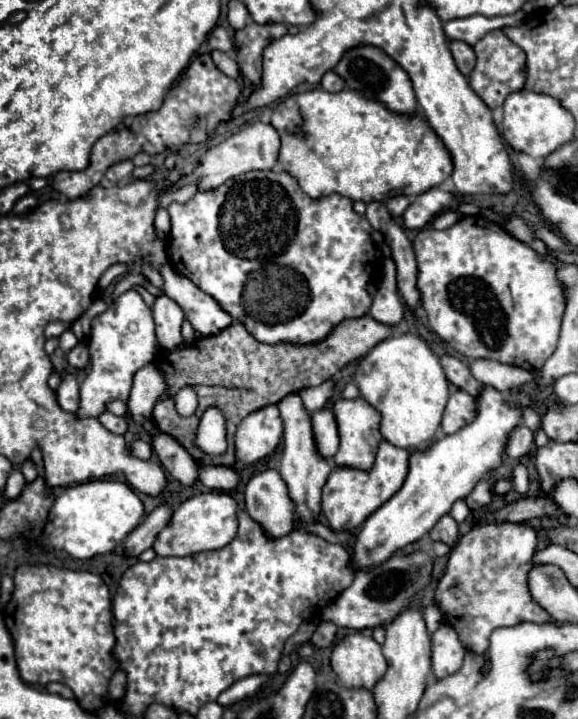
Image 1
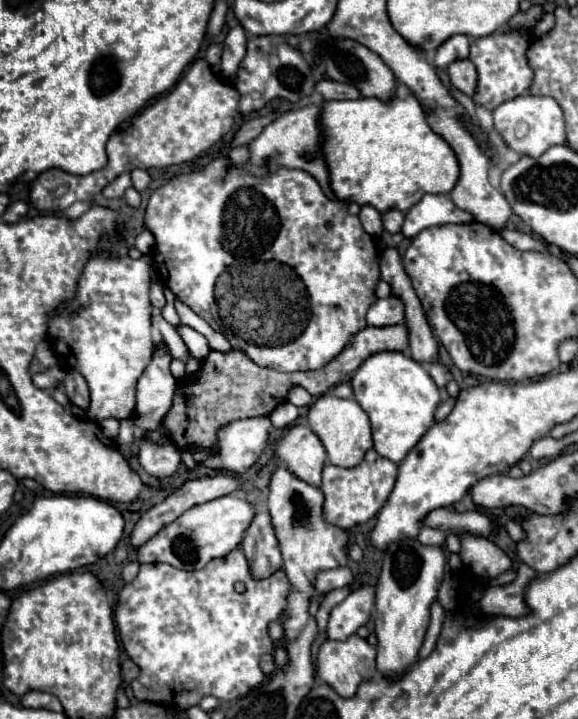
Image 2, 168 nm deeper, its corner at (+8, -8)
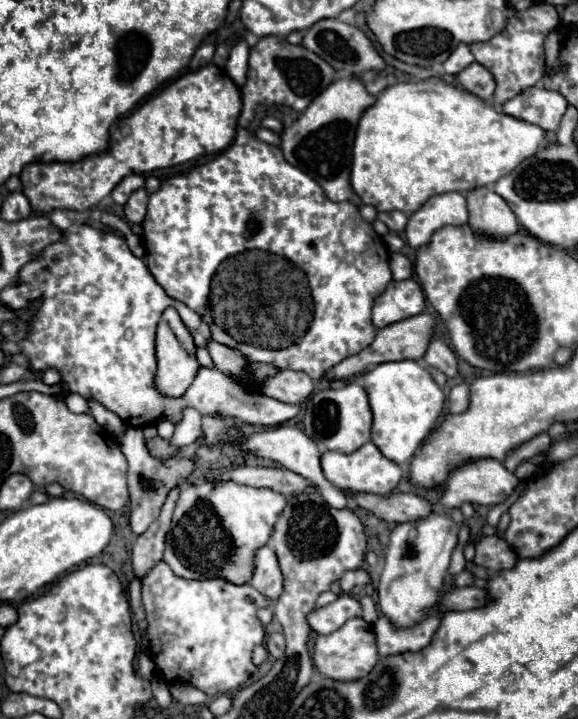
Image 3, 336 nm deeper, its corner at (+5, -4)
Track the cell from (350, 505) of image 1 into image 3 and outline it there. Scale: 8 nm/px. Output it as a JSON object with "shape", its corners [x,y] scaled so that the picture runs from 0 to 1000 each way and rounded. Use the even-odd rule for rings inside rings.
{"shape":[[[645,615],[628,618],[618,629],[593,631],[593,629],[559,629],[555,631],[555,654],[569,670],[576,670],[587,682],[618,687],[618,684],[645,684],[645,687],[676,687],[690,668],[694,668],[694,651],[670,640],[656,623]]]}

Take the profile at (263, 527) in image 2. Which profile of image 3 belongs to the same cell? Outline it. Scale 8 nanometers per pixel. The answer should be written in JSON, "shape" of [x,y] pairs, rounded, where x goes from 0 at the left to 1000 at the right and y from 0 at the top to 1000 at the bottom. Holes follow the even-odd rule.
{"shape":[[[455,759],[441,773],[441,798],[434,815],[469,837],[476,837],[490,823],[490,798],[483,793],[479,773],[465,759]]]}

